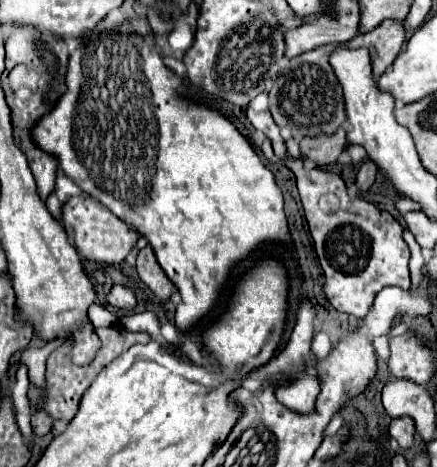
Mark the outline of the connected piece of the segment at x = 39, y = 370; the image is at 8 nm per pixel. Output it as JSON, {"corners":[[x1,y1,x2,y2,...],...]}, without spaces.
{"corners":[[56,339,46,343,44,347,40,349,34,349,34,347,28,347,20,353,20,361,28,367,28,377,30,377,30,387,36,387,40,391,46,391,46,359,48,355,63,344,63,339]]}

